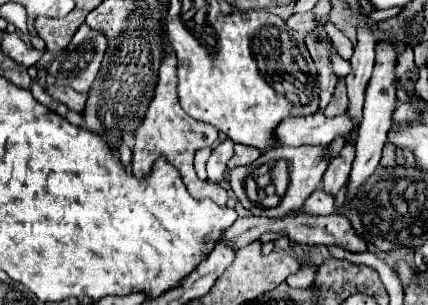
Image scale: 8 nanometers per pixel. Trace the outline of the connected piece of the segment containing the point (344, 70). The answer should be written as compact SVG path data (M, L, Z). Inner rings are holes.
M336 51L330 55L330 61L332 61L332 69L336 71L338 77L346 77L350 73L350 63L346 59L342 59Z

